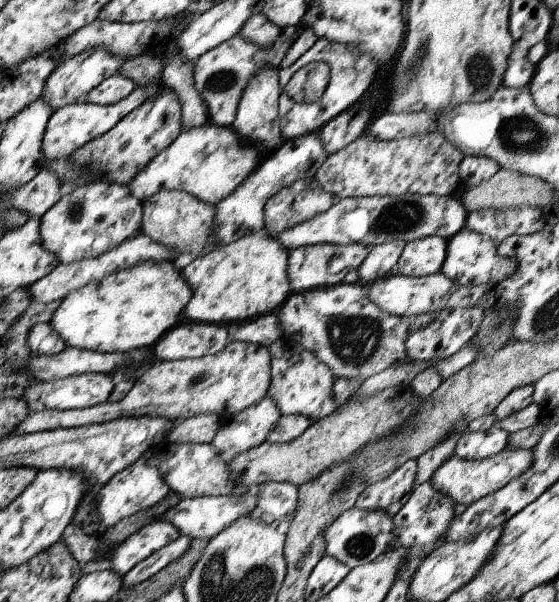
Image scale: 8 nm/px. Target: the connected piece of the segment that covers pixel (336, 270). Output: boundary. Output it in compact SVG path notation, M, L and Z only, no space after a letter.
M319 243L297 247L289 253L288 277L293 292L307 292L316 288L339 285L351 270L357 270L368 257L371 247L361 243L336 245Z

